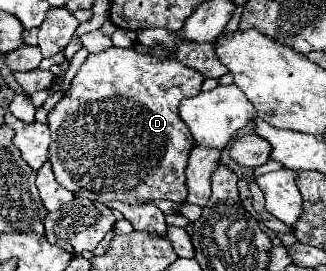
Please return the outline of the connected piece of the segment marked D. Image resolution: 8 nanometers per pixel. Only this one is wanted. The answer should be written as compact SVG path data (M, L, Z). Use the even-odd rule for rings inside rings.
M116 46L90 54L72 80L72 88L66 92L64 100L60 100L48 114L48 126L54 134L54 142L50 144L50 164L56 180L70 192L100 204L112 200L126 204L142 204L150 200L186 202L188 188L184 170L194 138L178 116L178 106L184 98L200 94L202 82L202 72L184 66L176 58L158 60L158 56Z

